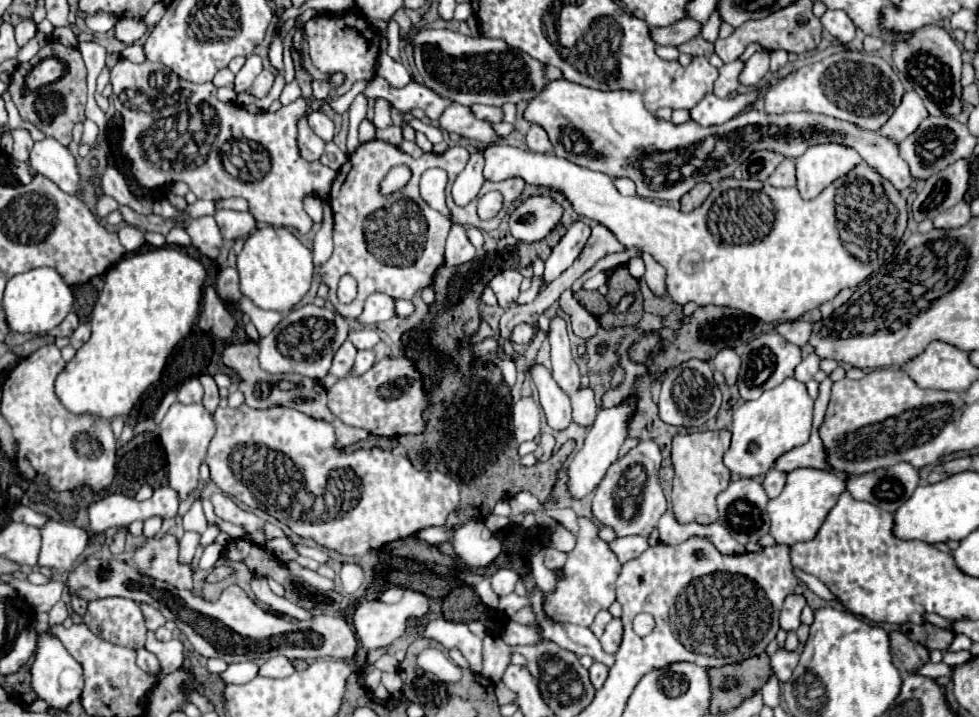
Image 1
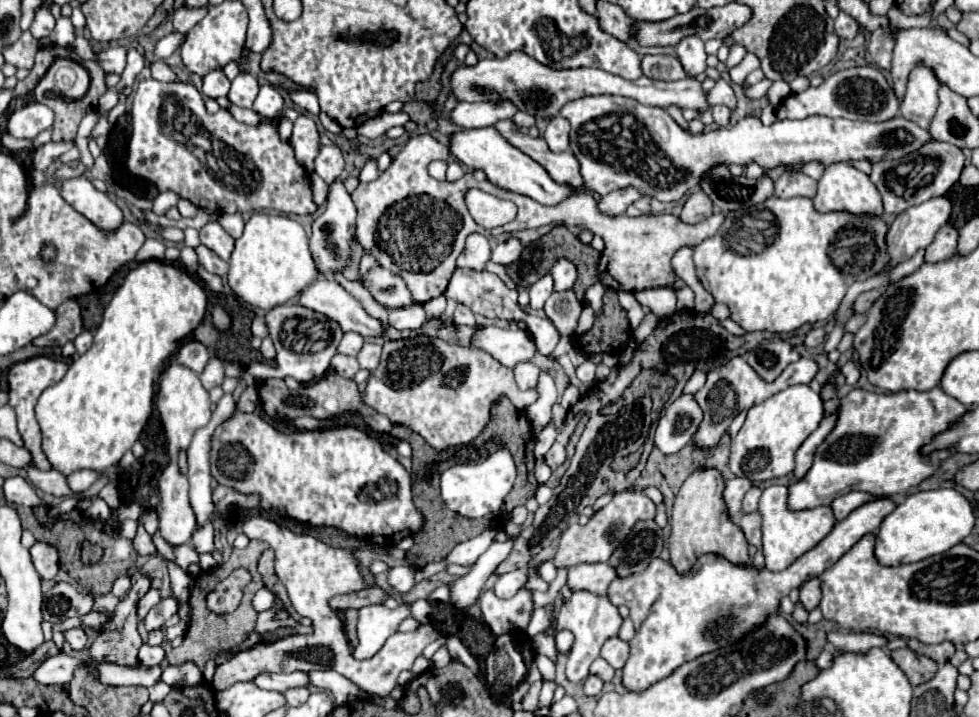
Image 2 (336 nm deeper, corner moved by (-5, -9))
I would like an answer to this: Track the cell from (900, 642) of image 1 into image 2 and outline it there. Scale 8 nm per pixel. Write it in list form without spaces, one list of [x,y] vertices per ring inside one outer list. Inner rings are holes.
[[[902,647],[902,649],[896,649],[892,651],[892,659],[894,663],[904,671],[904,675],[908,677],[910,685],[920,685],[920,683],[926,683],[934,677],[934,673],[938,671],[938,665],[924,657],[924,655],[916,655],[912,649],[908,647]]]

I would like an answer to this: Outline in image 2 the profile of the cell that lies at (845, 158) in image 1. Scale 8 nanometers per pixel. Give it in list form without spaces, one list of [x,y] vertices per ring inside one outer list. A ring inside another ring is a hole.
[[[834,163],[824,169],[824,175],[818,179],[818,193],[812,199],[812,203],[814,203],[814,209],[818,209],[820,213],[828,213],[828,211],[850,211],[858,215],[860,213],[872,213],[872,215],[884,213],[882,199],[880,199],[876,185],[870,181],[866,173],[858,171],[856,167],[848,163]]]

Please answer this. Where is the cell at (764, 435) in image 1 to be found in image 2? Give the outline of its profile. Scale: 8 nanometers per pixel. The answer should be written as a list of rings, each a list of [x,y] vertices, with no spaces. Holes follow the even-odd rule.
[[[792,385],[768,397],[760,405],[750,407],[742,429],[732,439],[730,471],[736,477],[748,477],[752,481],[766,481],[792,473],[796,449],[818,429],[822,417],[822,399],[808,385]]]

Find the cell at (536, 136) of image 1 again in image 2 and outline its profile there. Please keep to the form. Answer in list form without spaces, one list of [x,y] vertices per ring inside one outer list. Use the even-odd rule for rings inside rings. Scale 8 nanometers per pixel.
[[[556,115],[548,127],[546,127],[546,133],[544,133],[544,139],[548,143],[548,147],[554,151],[554,153],[562,153],[562,151],[568,151],[568,131],[570,131],[570,123]]]

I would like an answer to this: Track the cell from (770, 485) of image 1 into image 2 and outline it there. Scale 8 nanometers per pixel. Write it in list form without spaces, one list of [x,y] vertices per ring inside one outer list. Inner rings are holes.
[[[830,415],[830,417],[822,419],[820,427],[818,427],[818,429],[800,445],[800,449],[796,451],[796,469],[794,469],[794,477],[796,477],[798,481],[808,473],[808,469],[810,469],[810,465],[812,465],[812,457],[814,457],[816,447],[818,447],[818,445],[824,441],[824,437],[832,431],[834,423],[836,423],[836,415]]]

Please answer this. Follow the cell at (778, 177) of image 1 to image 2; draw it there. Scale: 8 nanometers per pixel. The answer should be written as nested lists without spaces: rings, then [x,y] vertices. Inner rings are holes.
[[[786,171],[774,183],[776,197],[814,197],[816,195],[816,179],[804,175],[802,171]]]

